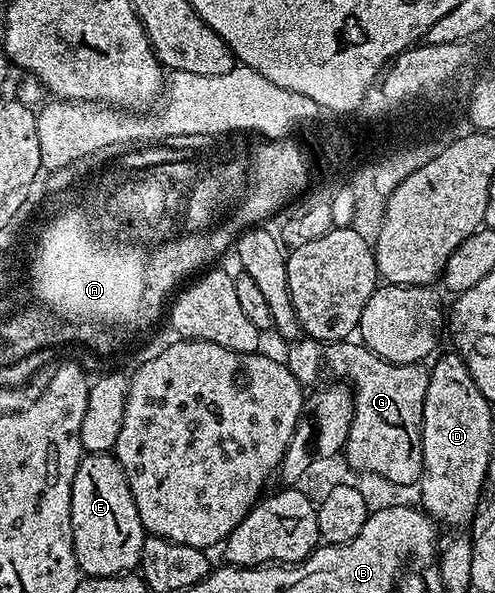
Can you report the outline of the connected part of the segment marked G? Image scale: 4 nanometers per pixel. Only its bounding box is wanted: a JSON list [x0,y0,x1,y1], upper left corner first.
[284,338,430,485]

